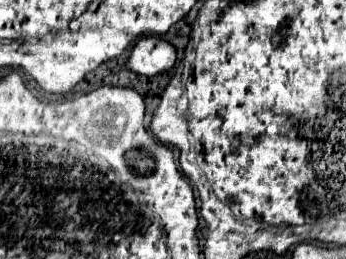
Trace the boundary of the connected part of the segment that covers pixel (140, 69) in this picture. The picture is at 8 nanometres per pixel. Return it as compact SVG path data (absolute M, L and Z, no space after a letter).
M143 37L137 41L127 67L139 75L157 75L169 71L177 61L177 49L159 37Z

